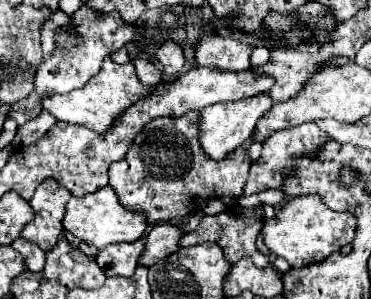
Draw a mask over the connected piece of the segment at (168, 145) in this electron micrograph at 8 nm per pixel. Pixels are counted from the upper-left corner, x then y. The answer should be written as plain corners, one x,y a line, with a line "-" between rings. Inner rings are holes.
191,111
181,117
153,119
149,127
155,129
139,133
127,155
109,167
109,185
115,189
119,201
125,209
145,213
149,225
183,219
211,199
243,195
251,167
245,147
237,147
237,151
221,163
209,161
197,139
197,115
199,111
-
149,169
153,169
153,173
149,173

